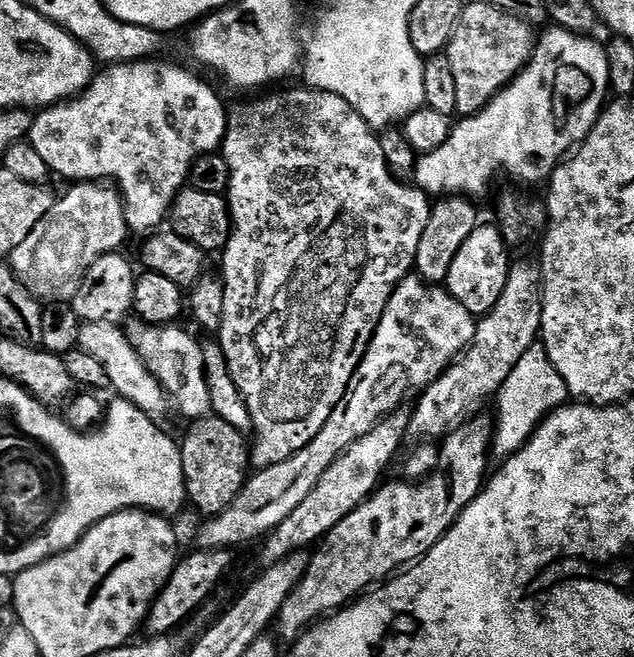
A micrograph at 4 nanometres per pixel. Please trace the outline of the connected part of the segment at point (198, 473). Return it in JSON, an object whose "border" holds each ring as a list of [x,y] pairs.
{"border":[[[215,414],[193,419],[187,426],[189,426],[188,433],[180,444],[182,470],[188,491],[187,503],[193,504],[201,512],[201,517],[217,516],[222,514],[222,510],[226,510],[226,506],[230,506],[230,502],[234,502],[234,498],[238,498],[245,480],[250,475],[250,444],[249,441],[244,441],[247,440],[245,433],[234,430],[230,422],[222,422],[222,418],[218,418]]]}

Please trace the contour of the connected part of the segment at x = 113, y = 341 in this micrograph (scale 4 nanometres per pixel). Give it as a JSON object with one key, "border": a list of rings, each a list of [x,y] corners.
{"border":[[[90,322],[80,325],[80,343],[78,348],[96,358],[106,370],[111,384],[111,391],[121,400],[128,400],[136,408],[141,408],[153,418],[160,418],[167,408],[170,408],[170,399],[158,378],[143,364],[143,359],[137,354],[134,346],[128,340],[125,329],[120,324],[110,322]]]}

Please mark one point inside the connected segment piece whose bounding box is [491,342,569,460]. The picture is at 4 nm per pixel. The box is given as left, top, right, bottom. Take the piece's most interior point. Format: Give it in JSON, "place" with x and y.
{"place":[534,389]}

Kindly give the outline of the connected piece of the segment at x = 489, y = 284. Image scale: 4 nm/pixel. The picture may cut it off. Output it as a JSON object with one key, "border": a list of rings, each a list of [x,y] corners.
{"border":[[[489,222],[476,227],[474,234],[470,234],[466,242],[462,242],[462,250],[458,250],[454,262],[450,262],[447,290],[455,300],[462,302],[462,306],[466,306],[466,310],[470,310],[472,316],[479,318],[486,315],[494,306],[494,302],[502,296],[510,267],[508,255],[510,249],[505,244],[499,227]]]}

